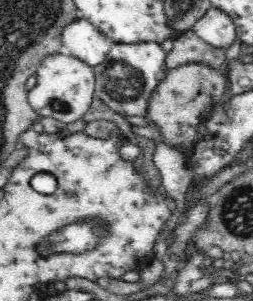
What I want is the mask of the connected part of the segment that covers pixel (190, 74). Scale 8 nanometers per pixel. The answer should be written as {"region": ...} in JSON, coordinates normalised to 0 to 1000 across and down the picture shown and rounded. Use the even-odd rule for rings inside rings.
{"region":[[[755,209],[660,236],[660,252],[589,319],[589,352],[573,392],[589,412],[617,412],[648,452],[648,468],[688,492],[739,488],[751,502],[739,532],[779,478],[775,432],[798,399],[830,379],[834,359],[870,332],[901,296],[897,233],[850,229],[818,213]]]}

